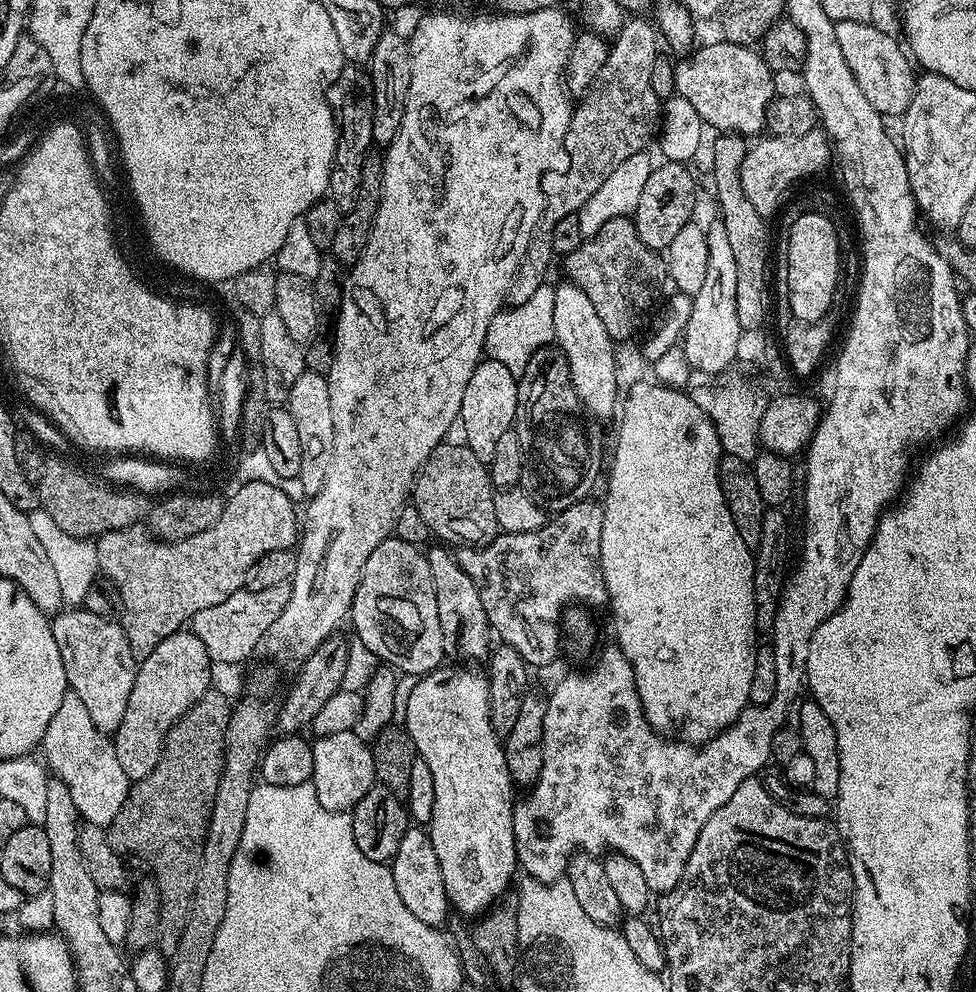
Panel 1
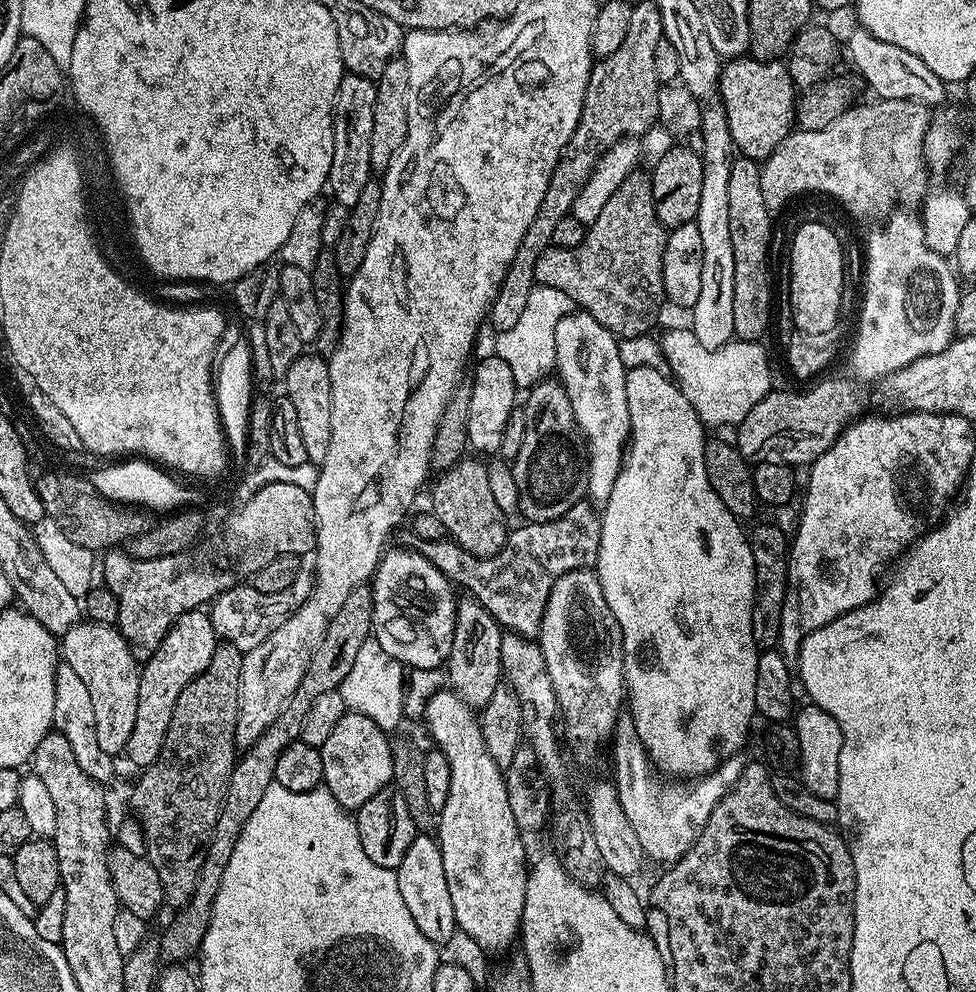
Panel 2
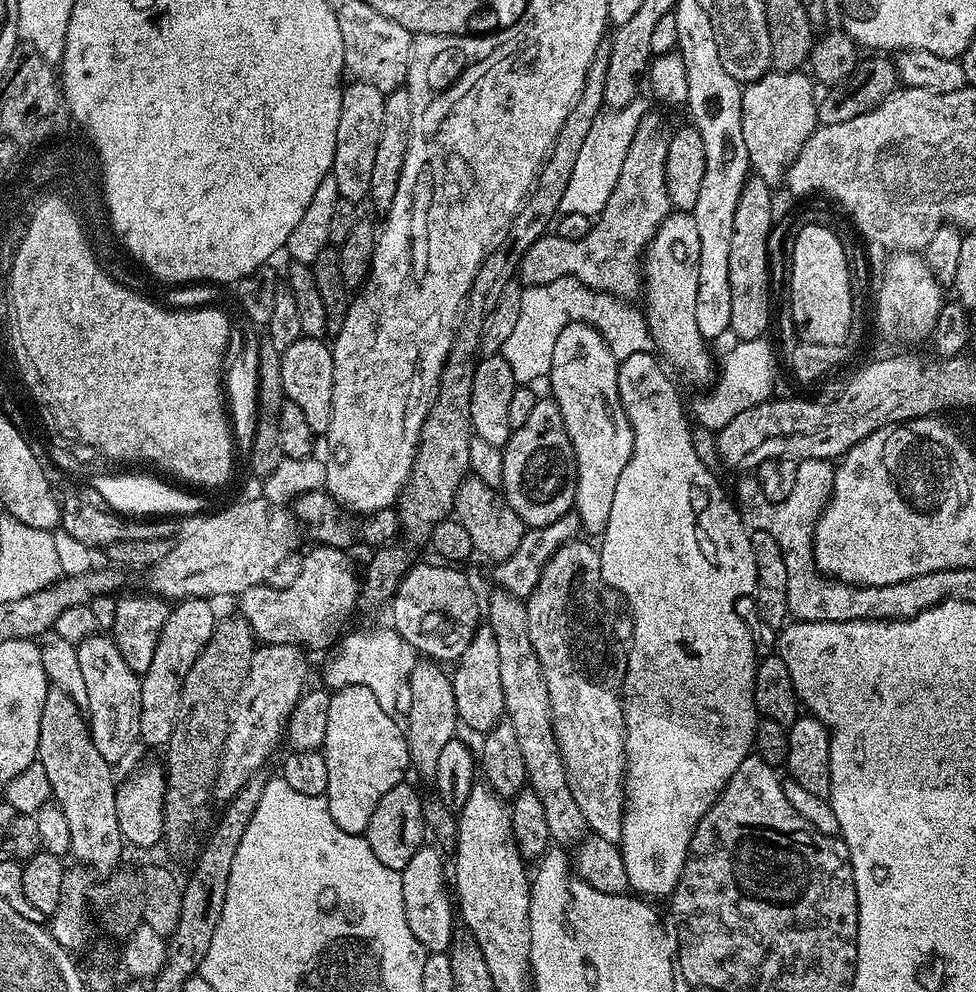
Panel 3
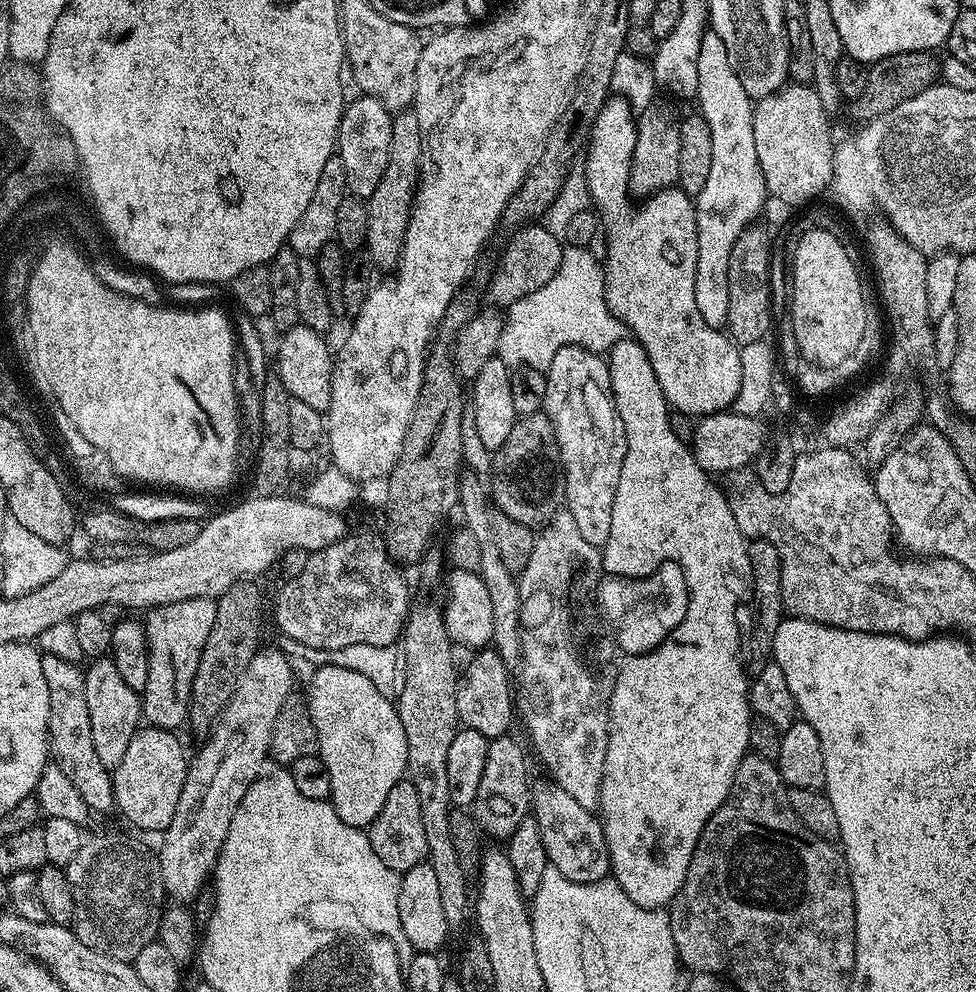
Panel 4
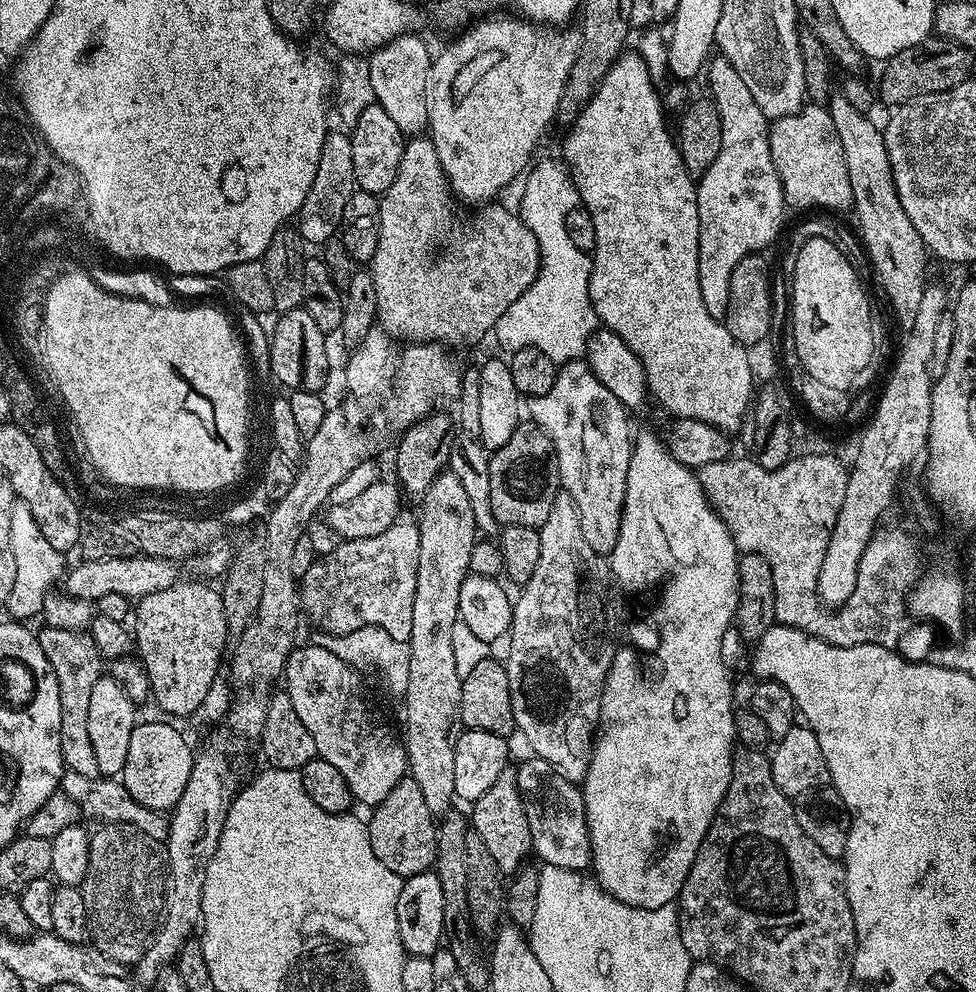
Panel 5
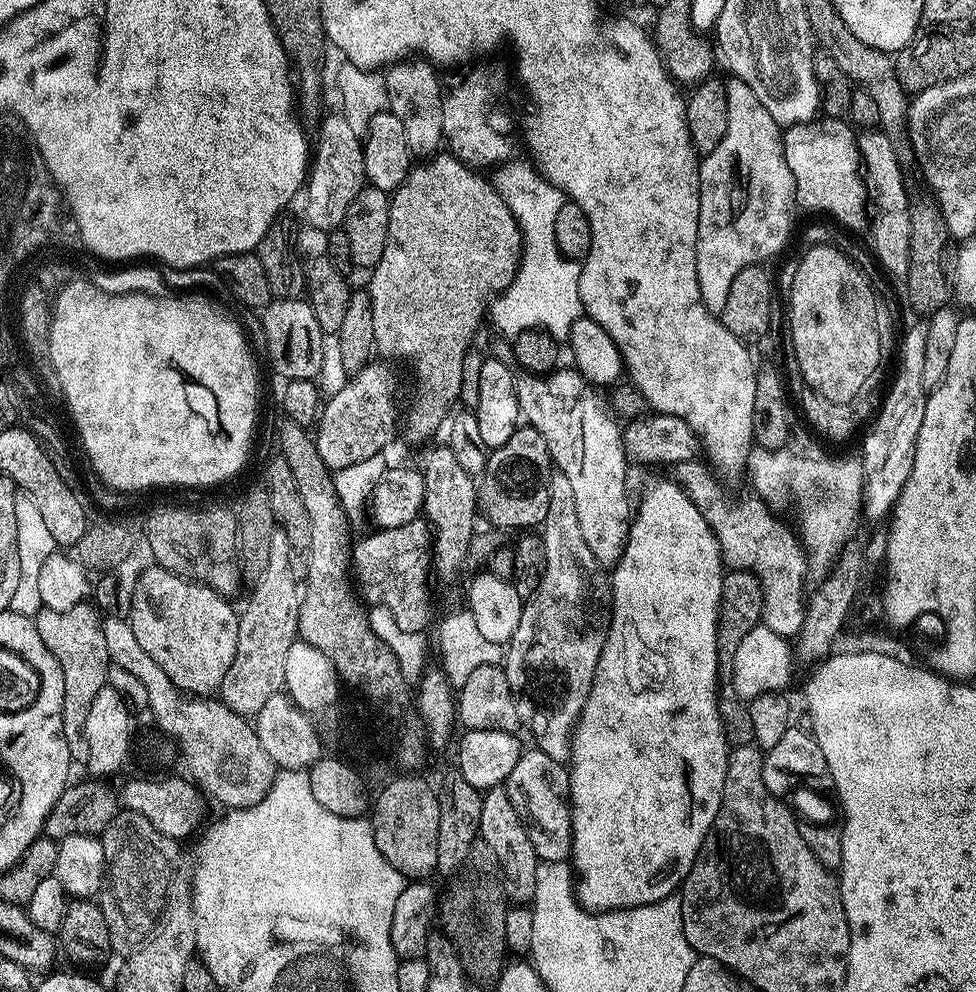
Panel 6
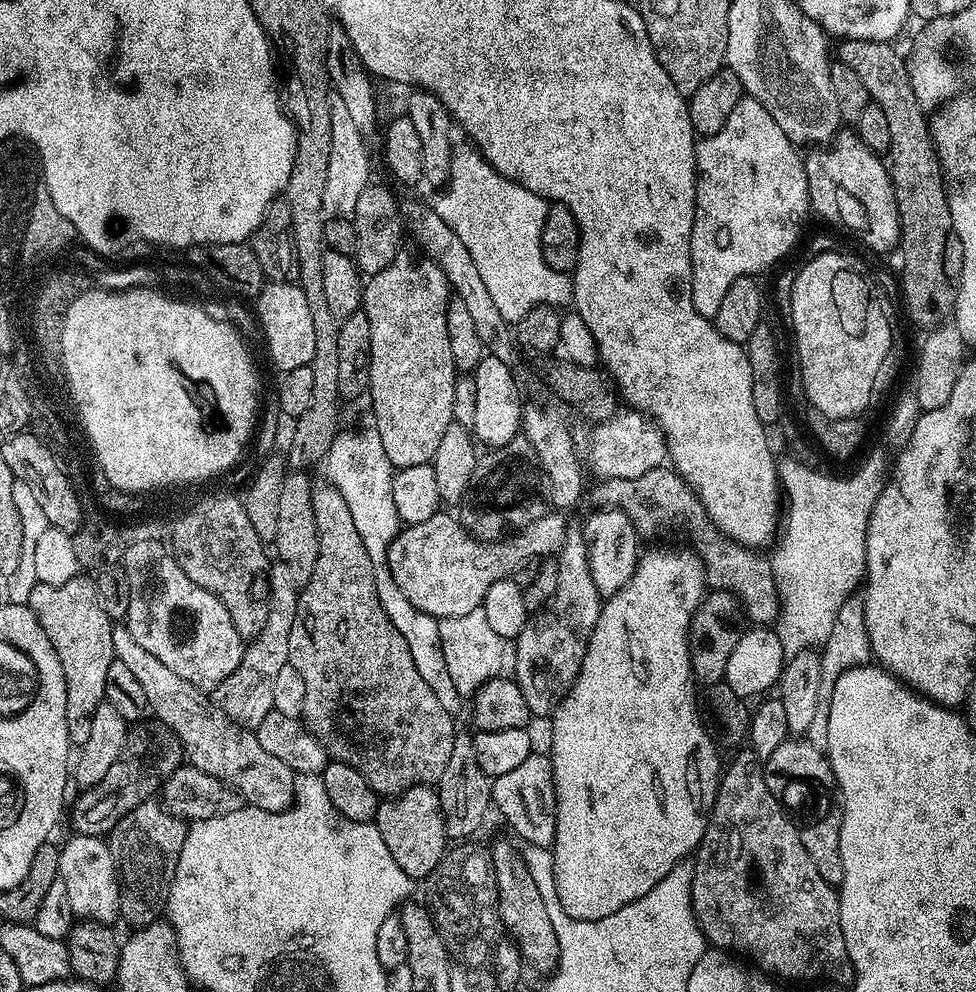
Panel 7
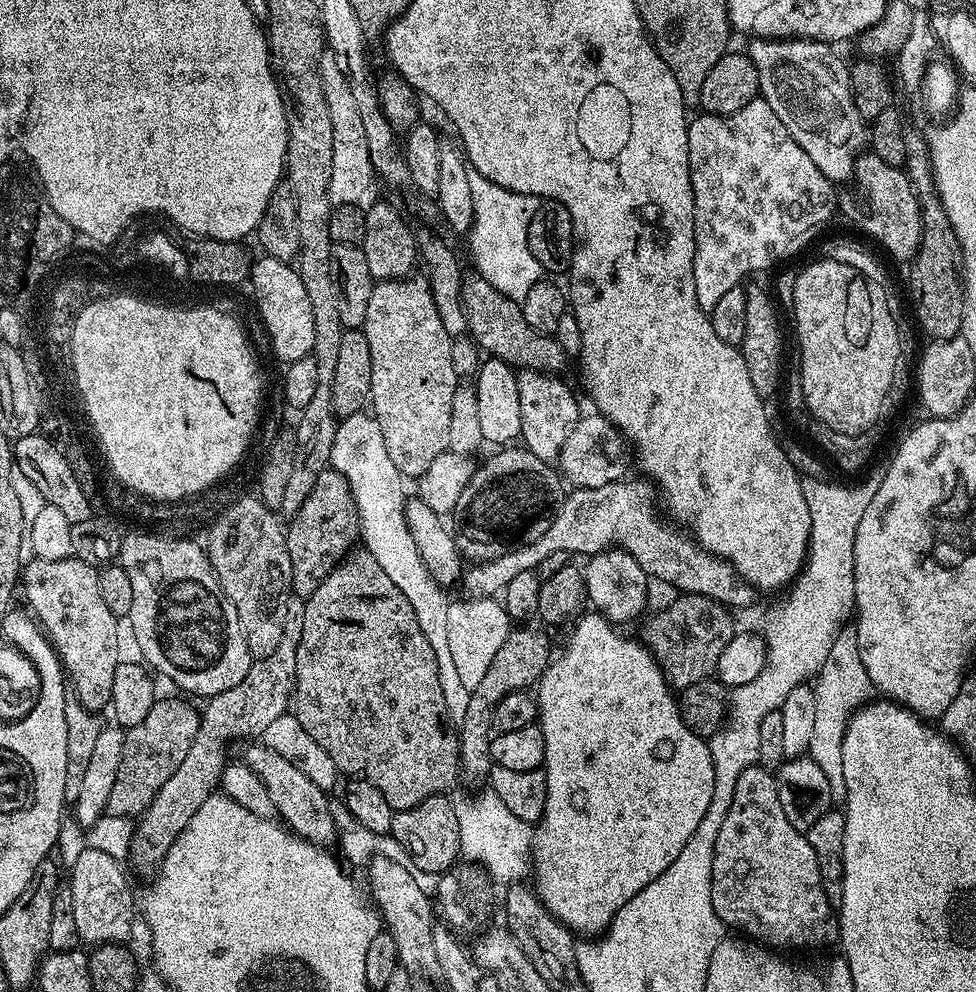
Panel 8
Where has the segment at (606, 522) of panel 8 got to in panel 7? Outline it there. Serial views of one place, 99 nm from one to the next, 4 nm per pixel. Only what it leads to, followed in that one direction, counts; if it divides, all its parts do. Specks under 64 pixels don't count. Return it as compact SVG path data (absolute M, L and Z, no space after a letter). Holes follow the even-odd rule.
M671 466L646 470L639 478L614 478L600 480L592 492L596 506L616 508L630 518L641 537L652 536L667 524L685 524L693 552L702 562L707 587L736 595L739 607L756 626L772 626L780 614L780 595L772 577L772 566L755 548L747 548L719 532L714 522L704 513L702 502L692 495L690 486ZM438 510L426 522L409 524L396 537L396 541L388 548L387 571L390 570L391 579L402 590L402 594L419 612L434 616L437 620L458 618L459 615L470 614L482 608L486 598L486 590L494 586L494 582L507 580L514 572L523 569L531 560L539 561L541 558L551 557L559 553L566 539L564 532L563 515L546 514L534 522L516 529L515 532L505 535L498 540L477 540L464 529L463 523L452 516L447 516L444 510Z

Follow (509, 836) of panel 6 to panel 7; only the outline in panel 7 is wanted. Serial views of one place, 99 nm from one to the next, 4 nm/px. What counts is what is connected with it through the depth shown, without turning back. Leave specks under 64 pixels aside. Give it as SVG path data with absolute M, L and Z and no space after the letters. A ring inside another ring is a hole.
M500 840L496 845L493 843L490 851L494 862L494 878L498 882L498 914L503 931L520 948L529 969L555 969L560 960L558 934L554 934L550 914L546 914L546 902L542 902L542 894L526 866L523 851L508 840Z

